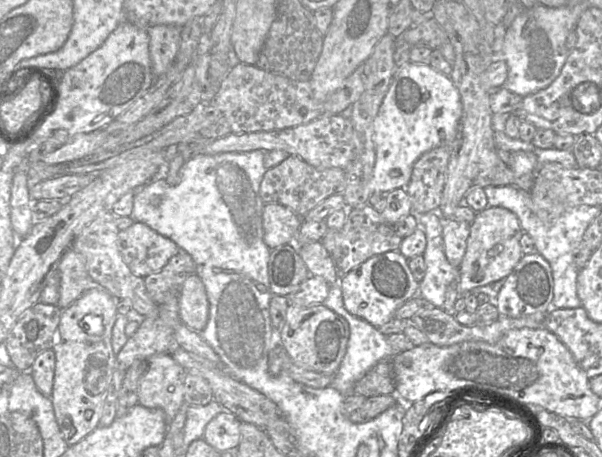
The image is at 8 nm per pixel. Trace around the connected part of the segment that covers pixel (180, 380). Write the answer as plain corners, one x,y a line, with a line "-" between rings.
169,353
153,355
146,361
147,368
139,382
139,404
162,409
168,428
184,403
187,371

